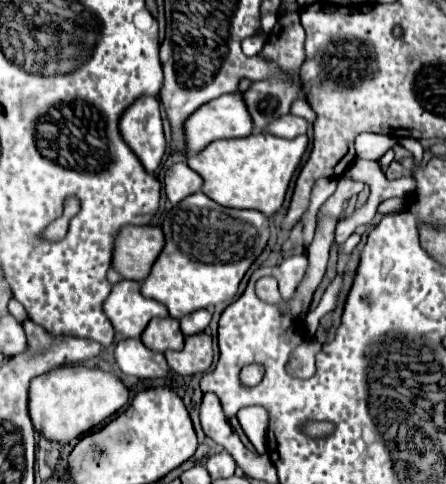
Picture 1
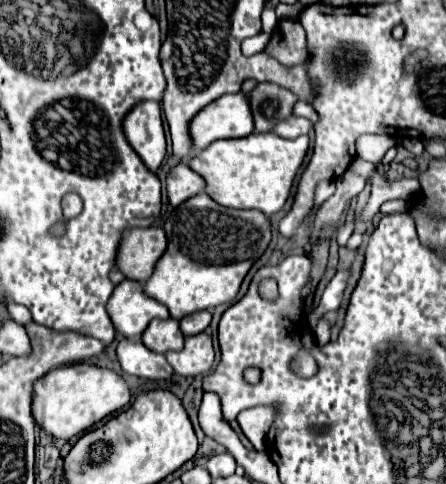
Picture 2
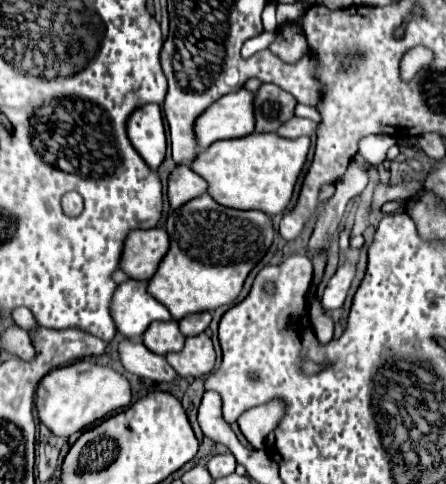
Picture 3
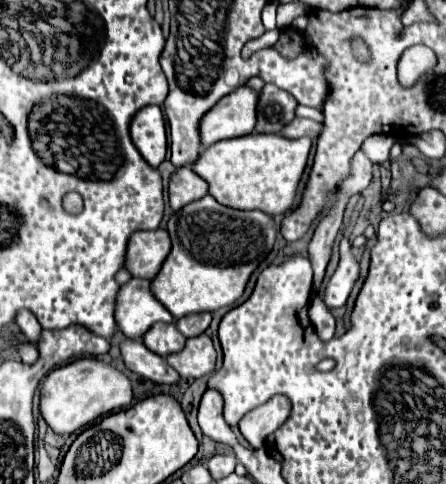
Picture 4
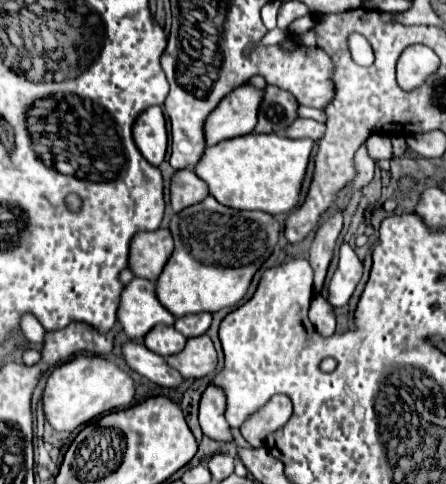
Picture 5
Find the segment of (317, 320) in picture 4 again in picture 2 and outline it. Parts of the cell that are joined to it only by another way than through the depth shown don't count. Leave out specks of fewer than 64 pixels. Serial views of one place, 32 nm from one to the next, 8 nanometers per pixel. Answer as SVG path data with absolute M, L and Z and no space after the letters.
M320 320L318 326L316 326L314 336L316 336L316 342L318 342L320 346L324 346L324 344L330 340L330 324L328 324L326 320Z

